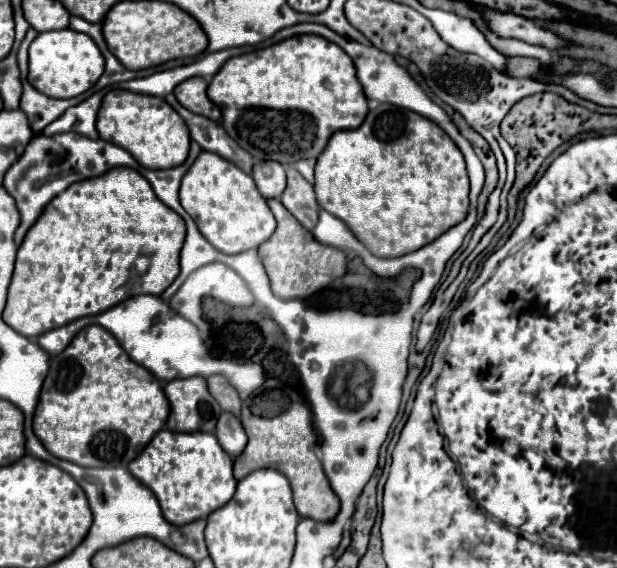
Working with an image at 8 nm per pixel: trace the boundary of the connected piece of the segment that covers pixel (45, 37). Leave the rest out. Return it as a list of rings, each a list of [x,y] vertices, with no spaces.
[[[70,28],[42,32],[28,48],[28,80],[30,84],[34,84],[34,88],[38,88],[38,92],[46,92],[46,96],[74,98],[94,86],[102,72],[104,58],[96,44],[90,40],[90,36],[74,32]]]

